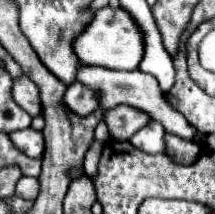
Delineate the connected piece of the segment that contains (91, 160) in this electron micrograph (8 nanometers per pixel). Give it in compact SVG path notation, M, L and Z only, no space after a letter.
M94 139L94 146L90 146L84 160L84 171L87 176L93 176L97 173L97 167L100 155L103 150L103 144Z

